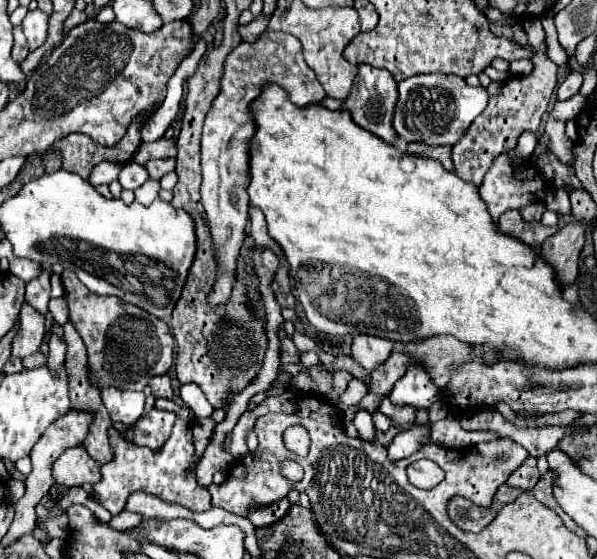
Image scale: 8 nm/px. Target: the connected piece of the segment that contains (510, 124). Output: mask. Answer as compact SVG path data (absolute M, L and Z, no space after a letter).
M526 19L524 27L528 33L530 45L534 47L532 75L508 79L502 95L490 97L490 107L486 107L486 111L482 115L478 115L478 119L474 119L474 123L470 125L470 131L464 135L464 139L452 147L452 161L454 161L456 175L462 181L472 183L476 187L480 187L494 157L498 157L502 151L510 151L516 145L522 131L536 131L538 129L542 115L548 109L552 91L558 83L558 65L554 61L550 61L550 57L546 53L548 51L546 33L542 29L540 19Z

